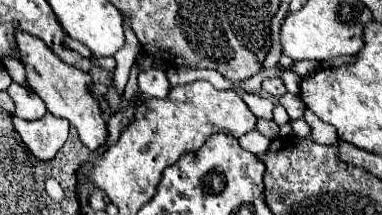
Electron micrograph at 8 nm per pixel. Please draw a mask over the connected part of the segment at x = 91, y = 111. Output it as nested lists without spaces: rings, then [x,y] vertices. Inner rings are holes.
[[[18,30],[16,32],[16,50],[20,54],[20,62],[24,64],[26,70],[26,80],[32,88],[36,88],[38,96],[46,102],[48,112],[52,112],[54,116],[66,118],[72,126],[76,126],[80,140],[90,148],[96,150],[100,144],[104,144],[106,140],[106,122],[100,116],[100,106],[94,100],[94,96],[90,94],[90,84],[92,78],[88,72],[80,72],[78,68],[72,68],[70,64],[64,64],[56,54],[52,54],[48,50],[48,46],[44,42],[40,42],[40,38]]]

